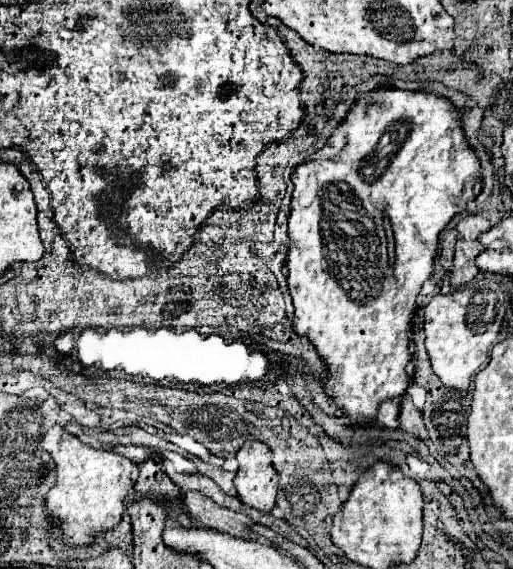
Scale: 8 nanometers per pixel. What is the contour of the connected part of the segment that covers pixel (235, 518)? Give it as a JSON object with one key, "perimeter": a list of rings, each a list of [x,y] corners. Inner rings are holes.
{"perimeter":[[[184,491],[182,495],[184,495],[184,503],[186,503],[190,517],[196,519],[198,523],[214,527],[222,533],[230,533],[234,537],[250,537],[252,541],[260,539],[260,535],[252,531],[252,527],[256,523],[250,517],[224,509],[224,507],[216,505],[212,499],[208,499],[196,491]]]}

